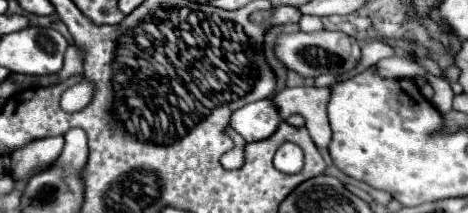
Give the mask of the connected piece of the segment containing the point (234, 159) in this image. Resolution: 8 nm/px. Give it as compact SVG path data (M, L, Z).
M228 129L228 133L234 139L234 149L230 149L228 153L222 155L222 165L226 169L240 169L244 165L244 145L246 145L246 141L234 129Z

